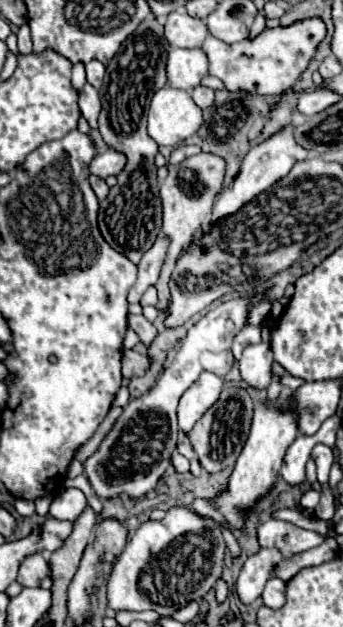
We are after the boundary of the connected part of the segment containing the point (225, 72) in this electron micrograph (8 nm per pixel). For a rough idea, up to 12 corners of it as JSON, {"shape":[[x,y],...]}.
{"shape":[[322,19],[202,43],[228,91],[276,95],[324,39]]}

